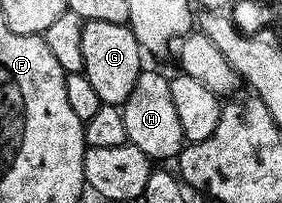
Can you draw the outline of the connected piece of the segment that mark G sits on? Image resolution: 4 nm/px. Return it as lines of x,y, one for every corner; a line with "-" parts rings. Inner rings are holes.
108,20
84,21
82,38
84,68
82,73
88,76
96,96
100,96
103,106
121,107
132,96
136,80
142,74
144,51
136,36
127,24
108,24

